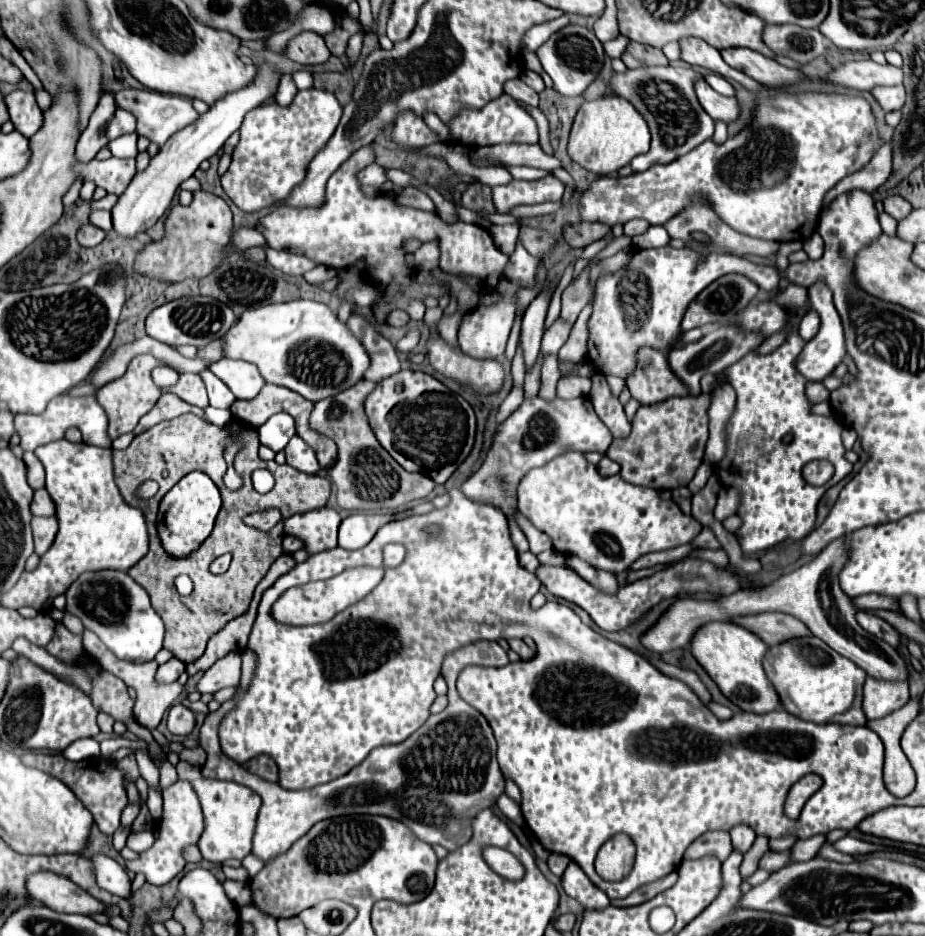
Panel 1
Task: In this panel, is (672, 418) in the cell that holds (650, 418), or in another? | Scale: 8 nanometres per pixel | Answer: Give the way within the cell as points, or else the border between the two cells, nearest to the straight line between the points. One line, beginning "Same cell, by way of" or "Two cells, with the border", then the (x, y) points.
Same cell, by way of (661, 416)

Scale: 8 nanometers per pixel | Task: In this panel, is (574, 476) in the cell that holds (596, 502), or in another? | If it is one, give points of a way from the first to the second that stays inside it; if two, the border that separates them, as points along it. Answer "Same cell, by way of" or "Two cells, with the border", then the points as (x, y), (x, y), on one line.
Same cell, by way of (580, 499)

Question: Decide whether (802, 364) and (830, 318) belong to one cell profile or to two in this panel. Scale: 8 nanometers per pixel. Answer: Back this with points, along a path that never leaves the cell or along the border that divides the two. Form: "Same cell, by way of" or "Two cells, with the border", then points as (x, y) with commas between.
Same cell, by way of (803, 364), (831, 353)

